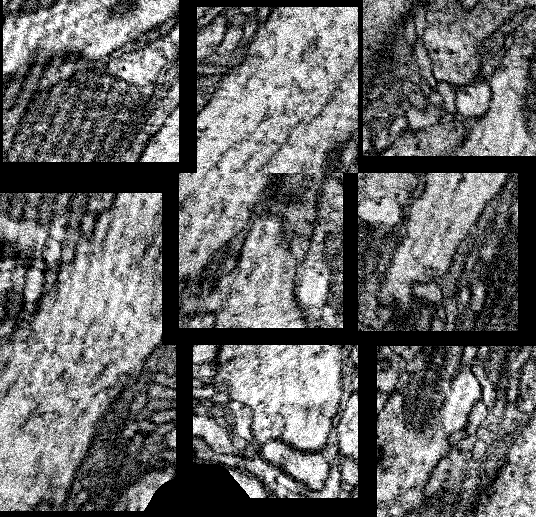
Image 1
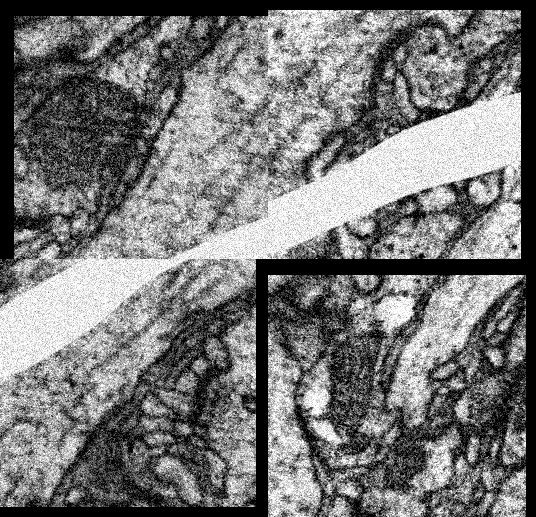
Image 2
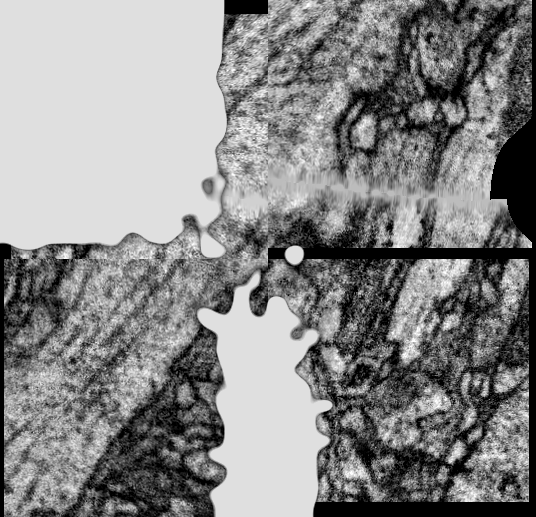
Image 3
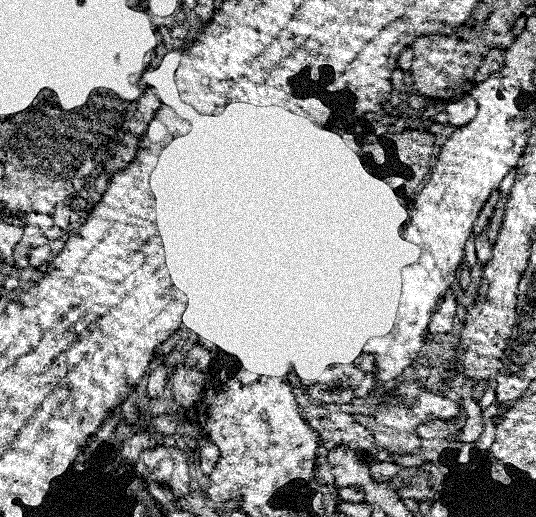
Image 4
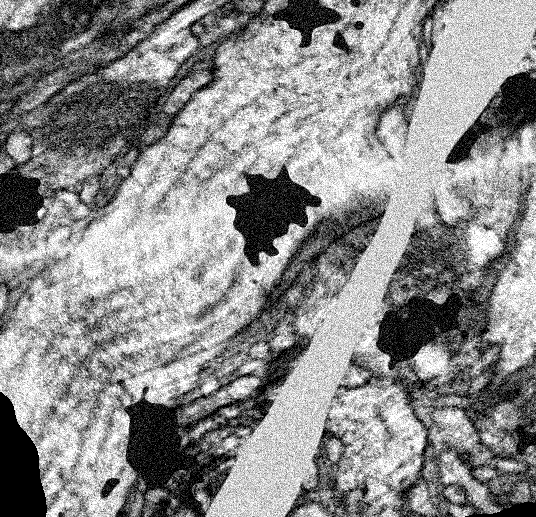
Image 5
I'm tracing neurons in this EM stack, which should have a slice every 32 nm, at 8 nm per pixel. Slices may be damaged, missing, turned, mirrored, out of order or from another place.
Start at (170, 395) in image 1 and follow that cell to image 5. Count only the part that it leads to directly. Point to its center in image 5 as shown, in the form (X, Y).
(210, 389)

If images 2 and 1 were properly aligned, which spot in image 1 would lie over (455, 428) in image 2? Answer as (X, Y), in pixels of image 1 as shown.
(471, 380)

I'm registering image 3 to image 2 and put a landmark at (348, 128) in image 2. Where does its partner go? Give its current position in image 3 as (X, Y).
(372, 86)

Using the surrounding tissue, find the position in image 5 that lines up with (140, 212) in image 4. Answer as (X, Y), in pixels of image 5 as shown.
(168, 188)

